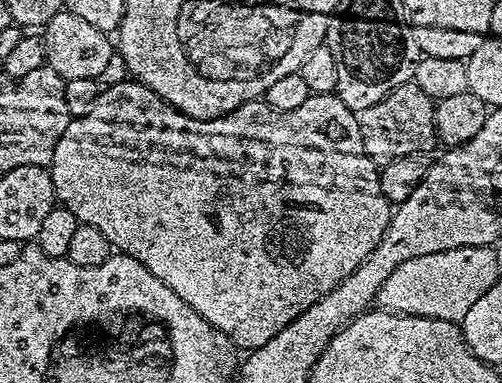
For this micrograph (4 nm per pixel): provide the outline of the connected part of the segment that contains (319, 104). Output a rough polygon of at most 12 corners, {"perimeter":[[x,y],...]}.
{"perimeter":[[124,80],[57,202],[267,344],[391,203],[336,93],[192,118]]}

